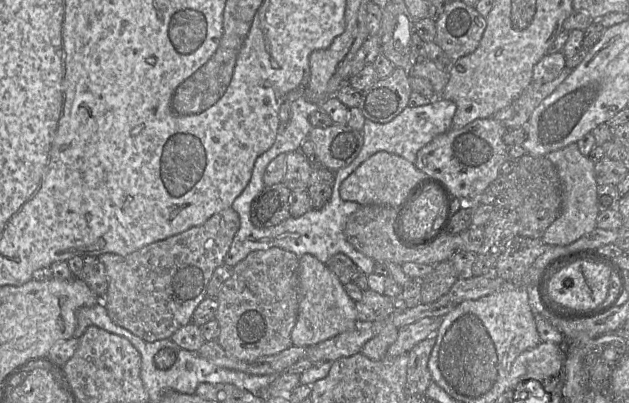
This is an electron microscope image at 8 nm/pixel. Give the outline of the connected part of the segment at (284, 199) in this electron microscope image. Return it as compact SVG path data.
M282 182L266 187L251 205L251 221L257 228L276 226L291 217L290 189Z

